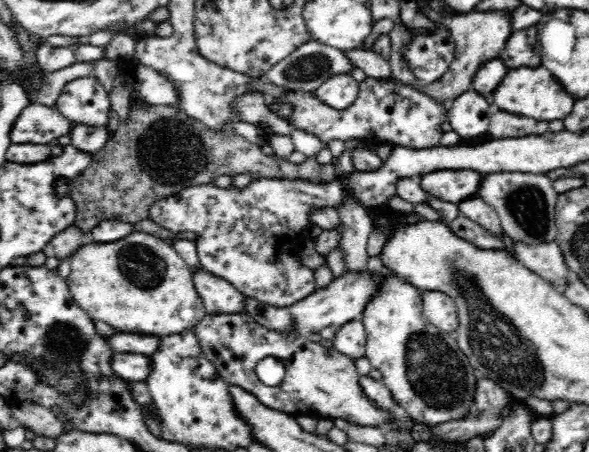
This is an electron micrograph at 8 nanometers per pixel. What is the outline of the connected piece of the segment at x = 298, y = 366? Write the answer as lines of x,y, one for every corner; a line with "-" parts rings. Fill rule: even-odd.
247,312
241,314
206,314
193,328
201,352
211,364
215,365
218,375
229,385
237,385
256,396
267,408
307,417
328,417
333,420
341,418
358,426
375,426
384,428
385,424
399,420
388,412
381,410
364,392
359,382
355,361
342,352
327,349
308,337
296,332
279,332
265,328
255,322
-
267,357
277,358
285,365
285,374
279,386
265,386
255,374
255,366

